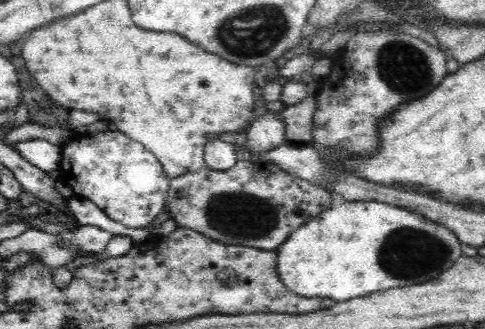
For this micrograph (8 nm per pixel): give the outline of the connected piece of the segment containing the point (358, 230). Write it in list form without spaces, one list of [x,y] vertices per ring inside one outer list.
[[[345,201],[298,227],[277,247],[277,273],[287,289],[305,297],[328,302],[354,298],[425,283],[439,277],[460,257],[461,242],[449,228],[432,222],[419,212],[378,201]]]

